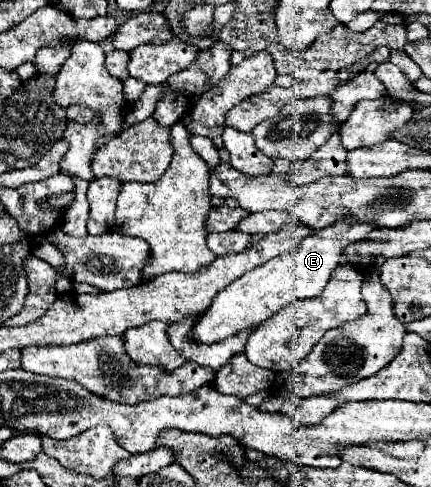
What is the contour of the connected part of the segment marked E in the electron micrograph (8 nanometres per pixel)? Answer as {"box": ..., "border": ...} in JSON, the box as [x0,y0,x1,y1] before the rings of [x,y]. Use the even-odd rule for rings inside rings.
{"box":[190,221,378,343],"border":[[[340,221],[338,225],[312,231],[312,235],[304,237],[302,243],[290,253],[282,253],[282,257],[274,257],[274,261],[266,261],[266,265],[252,269],[250,273],[242,275],[240,279],[232,281],[226,289],[222,289],[212,301],[210,309],[194,325],[194,331],[190,335],[202,343],[216,343],[230,335],[236,335],[242,329],[264,323],[276,311],[280,311],[282,307],[294,301],[318,297],[326,287],[334,269],[342,263],[342,251],[346,249],[346,245],[360,241],[362,237],[366,237],[366,233],[370,233],[370,229],[378,229],[378,227],[354,225],[354,221]]]}

